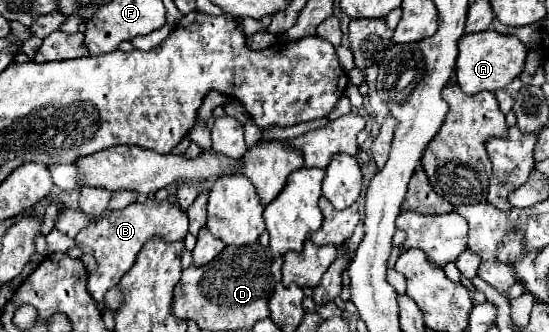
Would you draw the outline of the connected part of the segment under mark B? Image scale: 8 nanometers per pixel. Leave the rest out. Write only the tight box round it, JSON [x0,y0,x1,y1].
[75,201,189,303]

